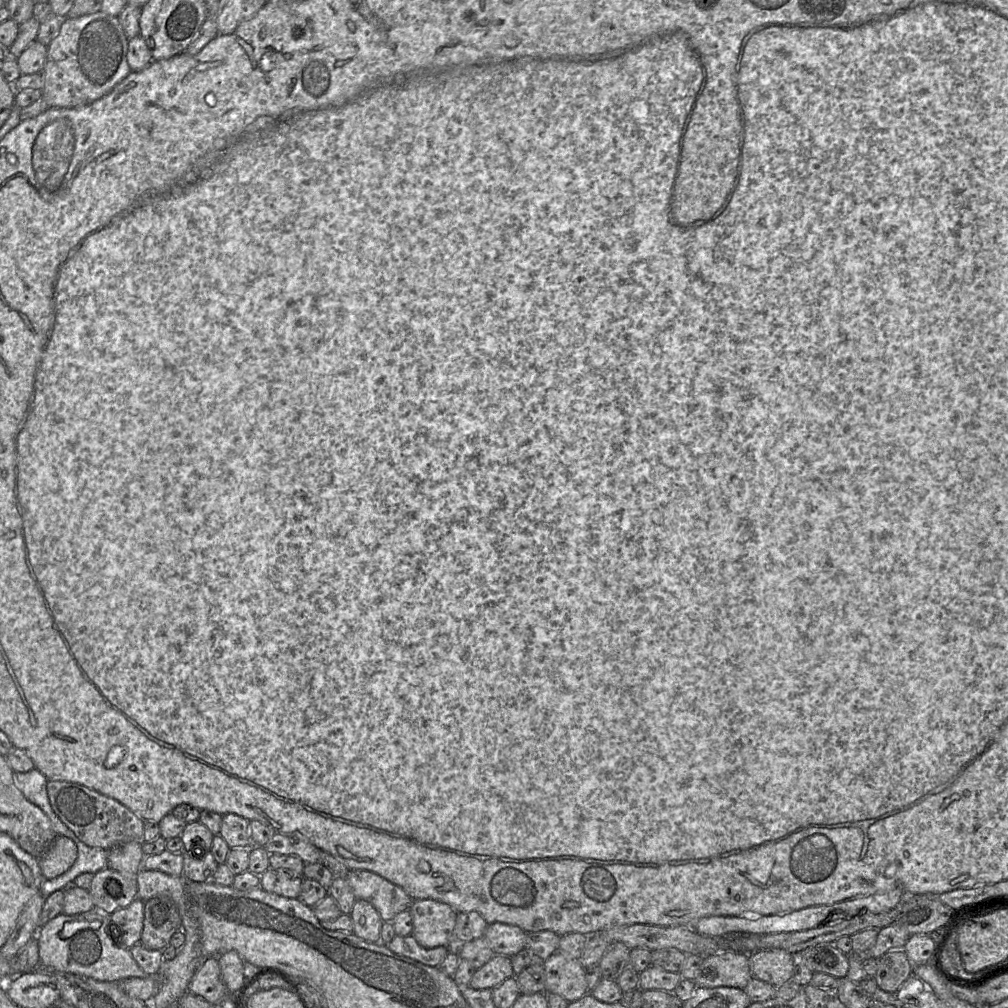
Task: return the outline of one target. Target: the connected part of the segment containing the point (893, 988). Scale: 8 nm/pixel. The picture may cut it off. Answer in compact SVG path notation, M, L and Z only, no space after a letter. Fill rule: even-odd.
M904 949L888 951L877 961L878 968L873 978L885 992L896 993L913 973L913 965Z

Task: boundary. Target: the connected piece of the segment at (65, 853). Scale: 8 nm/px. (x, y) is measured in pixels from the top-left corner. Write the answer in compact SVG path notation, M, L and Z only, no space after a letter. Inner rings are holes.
M57 836L38 863L45 879L56 878L68 871L78 856L75 843L64 836Z

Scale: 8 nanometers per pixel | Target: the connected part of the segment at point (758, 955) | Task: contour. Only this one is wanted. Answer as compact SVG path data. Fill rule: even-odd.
M781 949L755 951L748 956L752 978L767 982L776 988L793 976L795 957Z

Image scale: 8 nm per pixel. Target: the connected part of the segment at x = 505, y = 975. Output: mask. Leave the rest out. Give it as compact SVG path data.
M494 955L475 971L469 986L475 990L493 989L511 977L515 977L511 957Z

